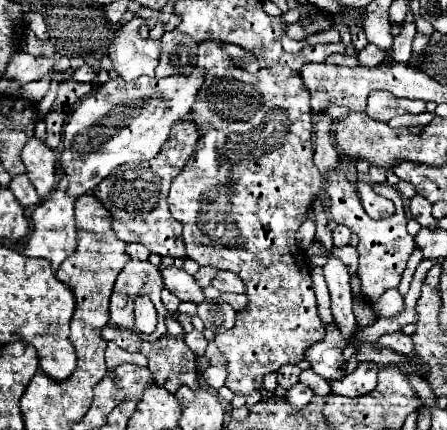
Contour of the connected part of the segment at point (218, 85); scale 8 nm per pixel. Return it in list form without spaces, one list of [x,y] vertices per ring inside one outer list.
[[[201,41],[199,43],[199,51],[197,51],[197,67],[201,71],[205,71],[205,83],[197,95],[197,101],[193,105],[193,121],[199,125],[201,129],[201,139],[197,143],[197,149],[193,153],[193,157],[187,161],[187,165],[181,169],[181,173],[175,177],[175,181],[171,183],[171,191],[169,191],[169,211],[171,215],[183,225],[183,243],[187,249],[187,257],[197,261],[199,265],[209,265],[215,269],[225,269],[225,271],[233,271],[239,275],[239,279],[243,279],[247,291],[247,307],[241,309],[235,317],[235,325],[233,329],[225,331],[225,333],[217,333],[215,335],[215,343],[219,347],[219,351],[227,357],[227,381],[225,385],[233,391],[233,393],[241,393],[241,395],[249,395],[255,389],[261,389],[263,383],[263,375],[265,373],[275,373],[279,371],[283,365],[289,363],[299,363],[305,359],[305,351],[307,347],[315,345],[317,341],[321,341],[325,337],[325,325],[321,323],[319,315],[317,315],[317,303],[315,303],[315,293],[313,293],[313,281],[311,281],[311,267],[307,267],[307,257],[305,253],[299,251],[297,243],[295,243],[295,231],[301,227],[301,223],[307,219],[307,211],[311,207],[311,201],[317,197],[321,185],[323,185],[323,175],[317,171],[315,163],[313,163],[313,153],[315,153],[315,133],[313,133],[313,123],[311,123],[311,107],[309,107],[309,93],[299,77],[297,71],[291,71],[283,65],[271,65],[267,69],[261,69],[257,73],[247,73],[243,69],[237,69],[229,63],[227,53],[221,49],[221,43],[217,41]]]

